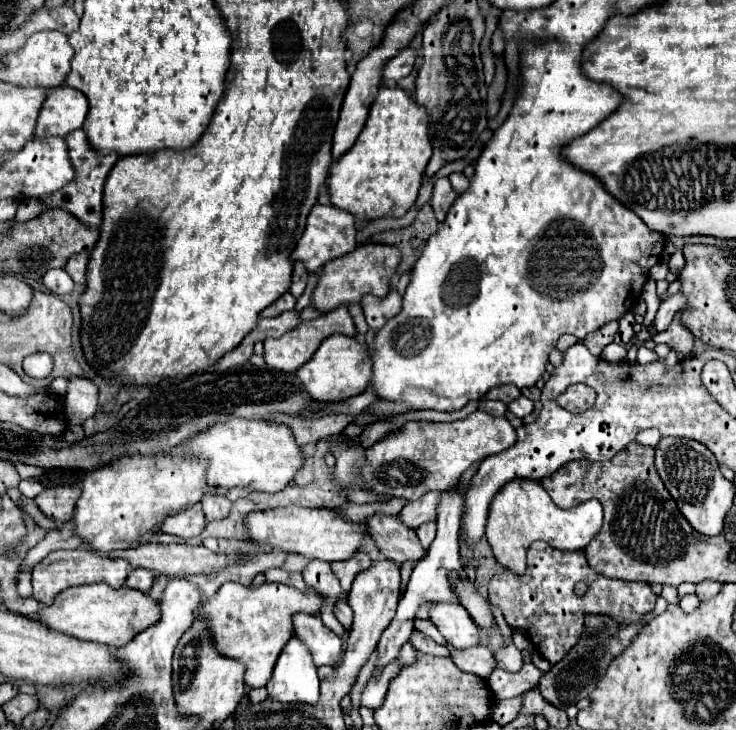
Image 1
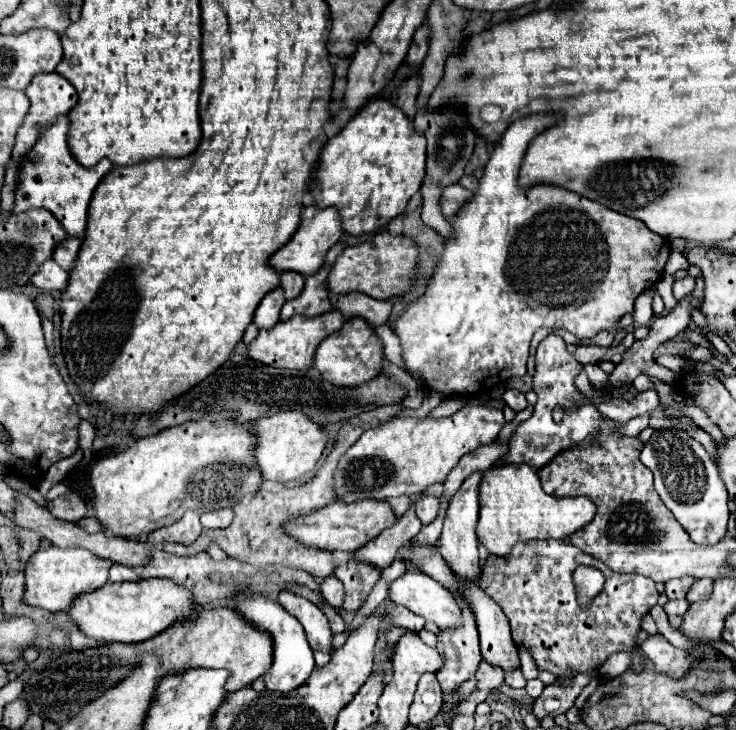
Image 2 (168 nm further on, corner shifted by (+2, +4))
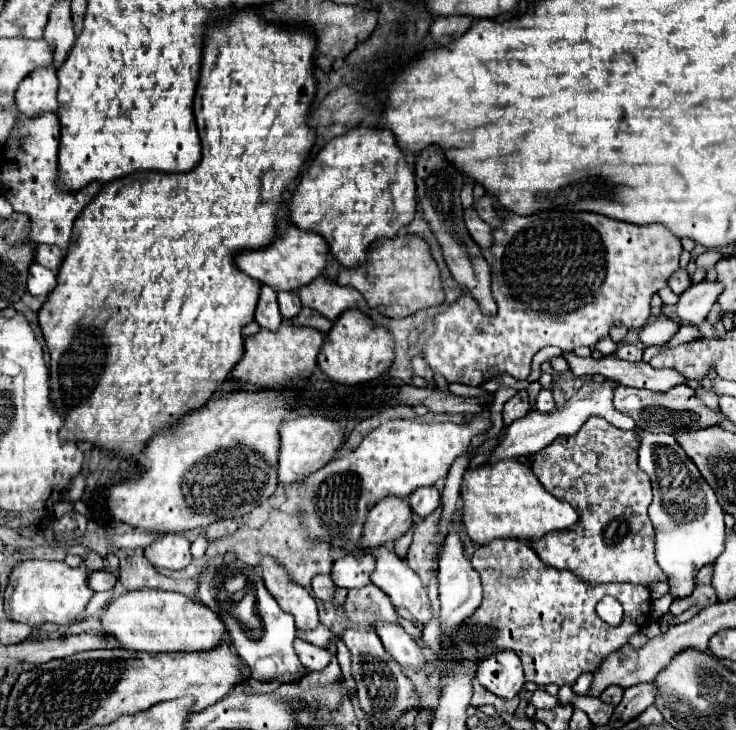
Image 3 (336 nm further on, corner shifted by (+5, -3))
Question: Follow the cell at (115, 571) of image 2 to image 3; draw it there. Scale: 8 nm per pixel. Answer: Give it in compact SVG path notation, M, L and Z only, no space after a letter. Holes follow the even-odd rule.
M105 569L93 571L93 573L87 577L87 585L89 585L93 591L107 591L107 589L115 587L115 583L117 583L117 579L115 579L109 571L105 571Z

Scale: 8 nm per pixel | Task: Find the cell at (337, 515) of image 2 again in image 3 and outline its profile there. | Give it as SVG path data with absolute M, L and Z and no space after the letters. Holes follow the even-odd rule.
M385 497L369 511L361 543L363 547L393 543L411 529L413 521L415 521L415 513L411 511L407 499Z

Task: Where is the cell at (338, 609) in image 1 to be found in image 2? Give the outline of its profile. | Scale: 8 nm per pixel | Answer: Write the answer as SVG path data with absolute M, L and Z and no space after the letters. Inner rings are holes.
M328 576L322 582L320 594L332 608L342 608L342 604L344 604L344 588L342 588L342 582L336 576Z

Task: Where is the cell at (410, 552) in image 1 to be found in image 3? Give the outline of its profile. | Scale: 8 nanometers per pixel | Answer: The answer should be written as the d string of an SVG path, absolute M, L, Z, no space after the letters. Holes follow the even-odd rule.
M499 651L479 663L477 681L497 697L513 699L525 685L521 659L513 651Z

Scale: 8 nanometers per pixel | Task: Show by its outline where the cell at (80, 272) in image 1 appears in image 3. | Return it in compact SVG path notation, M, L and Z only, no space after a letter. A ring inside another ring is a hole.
M37 245L35 261L57 273L59 265L63 261L63 251L59 247L55 247L55 245Z

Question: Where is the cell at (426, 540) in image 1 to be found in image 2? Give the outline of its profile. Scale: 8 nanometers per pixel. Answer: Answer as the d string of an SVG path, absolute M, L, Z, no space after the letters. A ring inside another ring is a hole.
M426 496L416 500L416 516L422 520L422 524L430 524L436 520L438 516L438 498L434 496Z

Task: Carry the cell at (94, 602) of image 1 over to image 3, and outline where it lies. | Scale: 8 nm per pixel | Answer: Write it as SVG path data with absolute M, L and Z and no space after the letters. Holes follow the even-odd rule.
M159 589L127 591L111 599L105 607L101 625L107 635L113 635L131 651L209 651L211 647L219 647L219 643L227 643L227 629L215 611L197 599Z

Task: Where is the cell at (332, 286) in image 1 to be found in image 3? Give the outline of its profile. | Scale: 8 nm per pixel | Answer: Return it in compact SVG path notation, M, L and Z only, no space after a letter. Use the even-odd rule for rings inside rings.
M409 233L397 235L395 239L381 239L368 251L366 261L361 267L341 269L337 283L355 287L365 297L371 309L391 319L403 319L445 301L441 273L431 255L429 243L423 241L423 237Z

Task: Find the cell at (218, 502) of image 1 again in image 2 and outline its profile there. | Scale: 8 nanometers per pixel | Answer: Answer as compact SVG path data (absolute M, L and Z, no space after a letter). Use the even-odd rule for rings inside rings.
M220 508L214 512L202 514L202 526L204 528L226 528L232 524L232 518L234 518L232 508Z

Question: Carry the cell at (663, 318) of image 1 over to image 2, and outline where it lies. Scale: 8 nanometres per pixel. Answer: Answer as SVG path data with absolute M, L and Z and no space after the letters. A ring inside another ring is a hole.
M686 276L686 278L674 282L674 298L676 300L682 300L682 296L692 294L692 290L694 290L694 278L692 276Z

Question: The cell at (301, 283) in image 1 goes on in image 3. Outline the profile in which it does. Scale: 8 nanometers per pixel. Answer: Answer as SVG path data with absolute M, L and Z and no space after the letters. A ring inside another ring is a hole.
M281 291L277 297L279 297L279 309L283 319L293 319L303 309L299 295L293 291Z

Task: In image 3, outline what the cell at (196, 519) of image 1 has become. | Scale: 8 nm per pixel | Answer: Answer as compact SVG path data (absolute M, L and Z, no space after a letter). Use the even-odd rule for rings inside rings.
M169 533L163 535L159 541L149 545L145 549L145 557L155 565L155 567L167 567L167 569L185 569L191 563L191 551L189 551L189 541L181 535Z

